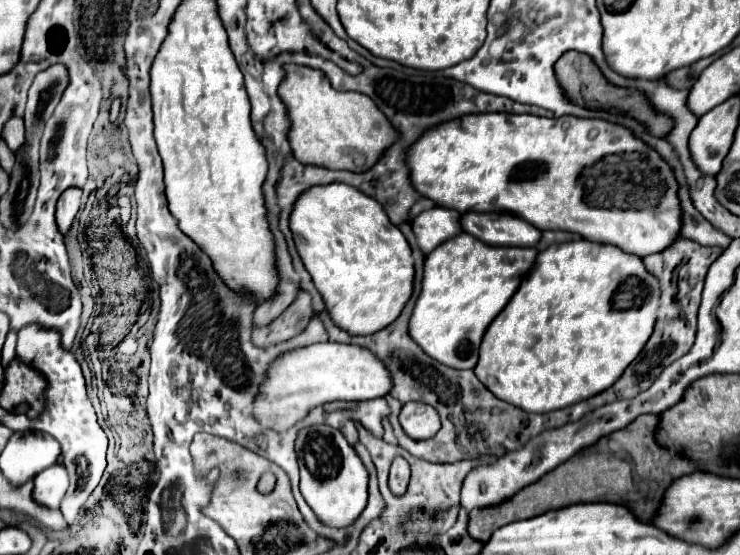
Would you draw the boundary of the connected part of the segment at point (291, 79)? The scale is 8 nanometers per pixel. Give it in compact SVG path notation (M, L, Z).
M287 63L283 69L287 75L279 85L279 97L287 107L291 123L287 139L293 155L303 163L359 173L373 167L381 153L397 141L397 133L391 129L391 123L367 95L333 89L327 75L319 69L297 63Z

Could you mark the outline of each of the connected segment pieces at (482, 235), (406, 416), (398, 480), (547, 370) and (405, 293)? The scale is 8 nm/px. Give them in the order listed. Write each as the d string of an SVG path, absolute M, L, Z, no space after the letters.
M465 213L461 215L465 233L493 247L533 247L541 231L511 213Z
M419 401L405 403L399 413L399 421L403 431L413 439L429 439L441 427L437 411L431 405L425 405Z
M399 457L399 459L393 461L393 465L391 465L389 489L391 489L393 495L401 497L401 495L405 495L407 485L409 485L409 463L407 463L403 457Z
M585 239L555 243L537 255L511 301L487 327L475 375L495 397L523 411L549 413L565 409L609 389L621 377L653 331L657 303L659 283L647 273L641 257Z
M345 183L313 185L293 205L289 229L295 249L337 327L351 335L369 335L401 313L413 289L411 247L389 221L381 203Z

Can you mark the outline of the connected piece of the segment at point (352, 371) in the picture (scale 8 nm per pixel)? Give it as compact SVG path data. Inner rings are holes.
M315 343L279 355L265 373L265 379L251 405L251 415L265 429L287 431L303 421L311 409L331 401L367 401L389 393L389 371L363 347L345 343Z

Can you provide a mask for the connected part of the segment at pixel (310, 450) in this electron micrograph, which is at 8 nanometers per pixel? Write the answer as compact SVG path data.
M313 425L309 429L301 429L297 439L297 449L301 451L301 493L307 505L315 511L317 519L327 527L349 527L353 525L365 505L367 505L367 469L361 463L355 449L347 443L339 429L329 425Z

